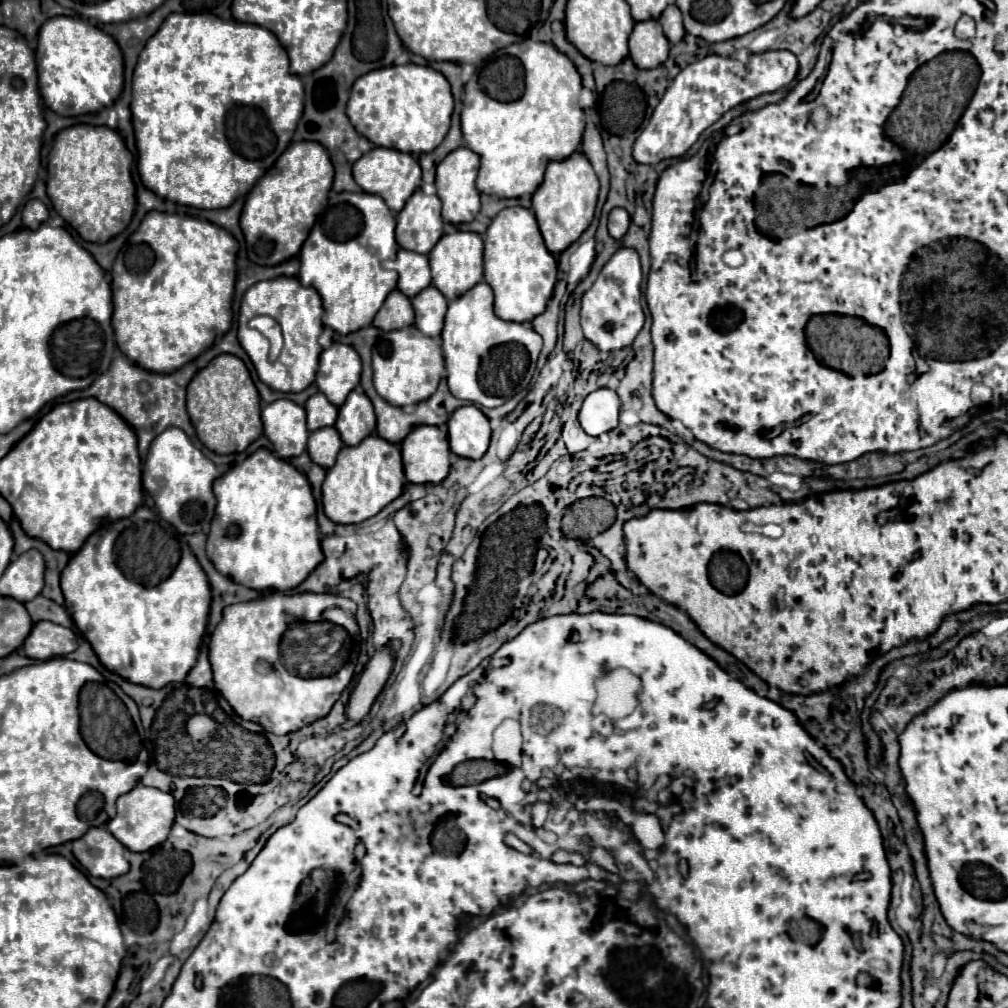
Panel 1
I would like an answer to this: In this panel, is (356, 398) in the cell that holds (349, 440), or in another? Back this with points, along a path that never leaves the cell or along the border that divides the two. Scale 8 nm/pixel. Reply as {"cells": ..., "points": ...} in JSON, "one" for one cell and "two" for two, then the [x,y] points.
{"cells":"one","points":[[354,435],[349,416]]}

